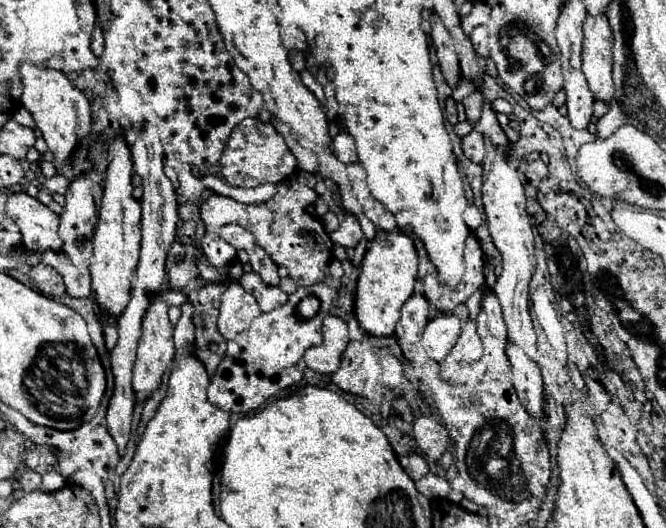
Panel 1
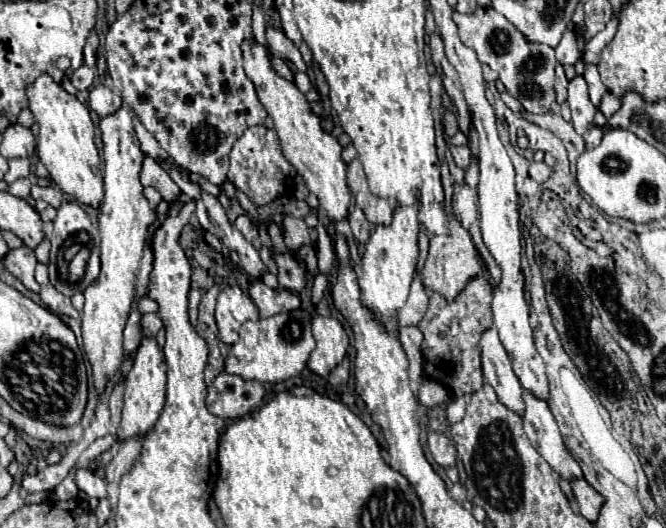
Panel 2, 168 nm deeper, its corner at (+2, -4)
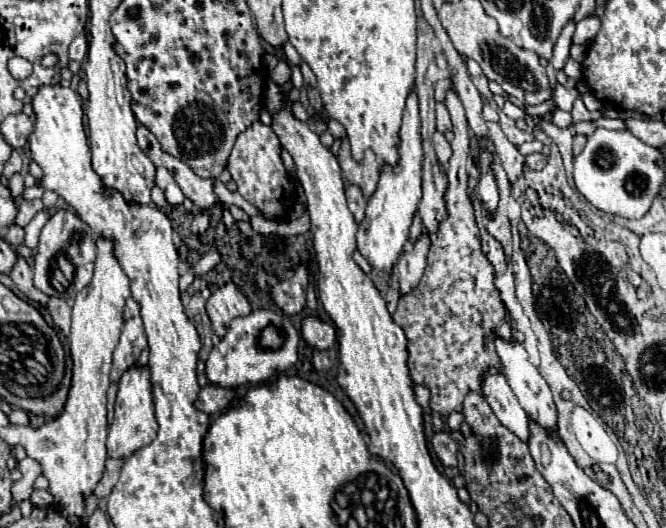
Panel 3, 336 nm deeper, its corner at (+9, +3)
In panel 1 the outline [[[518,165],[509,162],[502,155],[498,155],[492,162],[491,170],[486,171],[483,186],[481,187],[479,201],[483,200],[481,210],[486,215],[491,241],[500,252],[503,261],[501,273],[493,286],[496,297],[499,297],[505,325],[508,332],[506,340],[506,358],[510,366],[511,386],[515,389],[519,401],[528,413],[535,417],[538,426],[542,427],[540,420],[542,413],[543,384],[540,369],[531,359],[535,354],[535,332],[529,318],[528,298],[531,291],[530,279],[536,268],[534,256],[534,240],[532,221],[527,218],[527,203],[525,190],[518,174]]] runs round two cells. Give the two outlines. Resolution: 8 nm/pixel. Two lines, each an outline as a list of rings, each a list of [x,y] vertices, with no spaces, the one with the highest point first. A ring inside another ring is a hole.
[[[498,155],[492,162],[491,170],[486,171],[483,186],[481,187],[479,201],[483,200],[481,210],[486,215],[486,227],[488,227],[491,241],[500,252],[503,261],[501,273],[493,286],[496,297],[499,297],[500,309],[502,309],[505,325],[508,332],[508,340],[516,342],[530,357],[535,354],[535,332],[529,318],[528,298],[531,291],[530,279],[536,268],[534,256],[534,240],[532,221],[527,218],[527,203],[525,190],[518,174],[518,165],[509,162],[502,155]]]
[[[508,339],[506,340],[506,358],[508,366],[510,366],[511,386],[515,389],[523,407],[526,408],[528,413],[532,414],[532,417],[535,417],[537,425],[542,427],[543,423],[540,417],[542,413],[543,384],[539,367],[523,349],[520,349],[520,346],[516,345],[516,342]]]

